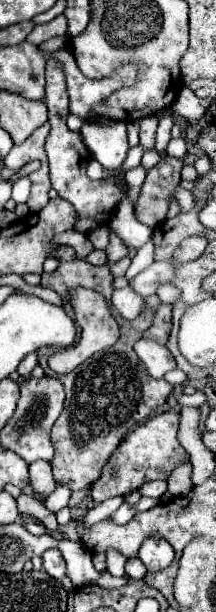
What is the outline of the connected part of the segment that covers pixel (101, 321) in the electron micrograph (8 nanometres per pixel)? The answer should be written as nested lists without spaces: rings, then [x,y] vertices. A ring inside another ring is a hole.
[[[77,287],[70,290],[69,303],[73,305],[75,321],[81,327],[81,337],[79,337],[77,343],[73,343],[67,349],[61,349],[61,351],[57,351],[57,353],[53,353],[49,357],[49,367],[55,373],[69,373],[69,371],[73,371],[77,365],[81,365],[83,361],[87,361],[91,355],[99,353],[101,349],[111,347],[117,341],[117,337],[119,337],[119,325],[111,317],[111,311],[109,311],[109,307],[107,307],[107,303],[105,303],[105,299],[103,299],[101,293]]]

